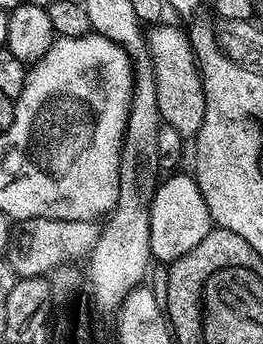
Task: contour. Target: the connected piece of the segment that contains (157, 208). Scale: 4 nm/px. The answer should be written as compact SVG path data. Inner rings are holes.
M170 173L159 182L156 193L152 197L150 210L150 253L163 265L175 263L184 253L196 249L204 237L212 229L212 220L208 213L208 205L204 201L204 193L200 193L198 183L193 174L178 175Z

